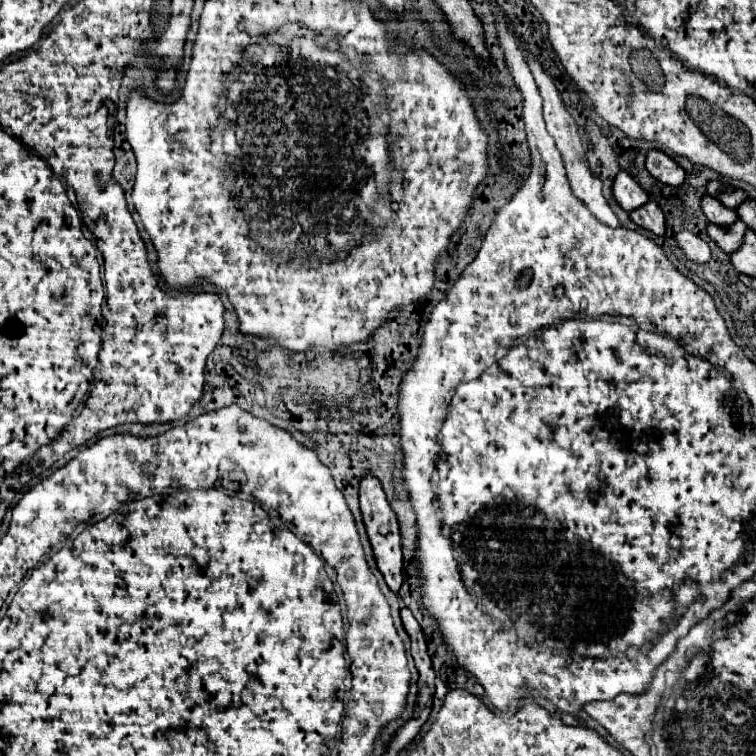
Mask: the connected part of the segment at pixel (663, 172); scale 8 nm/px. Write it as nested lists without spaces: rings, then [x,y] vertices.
[[[650,150],[648,156],[646,156],[646,170],[656,178],[660,180],[662,184],[668,184],[668,186],[682,186],[684,184],[684,170],[670,158],[666,156],[664,152],[660,150]]]

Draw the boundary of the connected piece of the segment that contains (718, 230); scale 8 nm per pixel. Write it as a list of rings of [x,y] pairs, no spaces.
[[[738,220],[732,226],[716,226],[716,224],[708,224],[708,236],[726,252],[732,254],[736,252],[736,248],[742,246],[744,234],[746,234],[746,224],[742,224],[742,220]]]

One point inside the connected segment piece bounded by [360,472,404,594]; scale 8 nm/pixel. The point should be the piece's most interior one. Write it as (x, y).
(381, 524)

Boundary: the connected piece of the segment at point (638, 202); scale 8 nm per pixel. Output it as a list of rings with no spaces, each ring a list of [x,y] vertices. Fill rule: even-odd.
[[[620,172],[614,180],[614,198],[618,200],[618,204],[626,210],[632,212],[636,208],[640,208],[642,204],[648,202],[648,194],[642,190],[642,186],[626,172]]]

